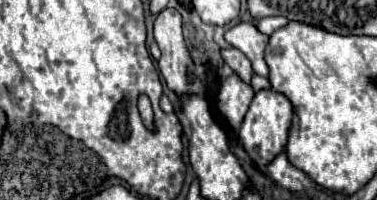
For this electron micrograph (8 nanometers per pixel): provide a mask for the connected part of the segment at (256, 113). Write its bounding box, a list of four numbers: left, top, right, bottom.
[239,90,294,168]

